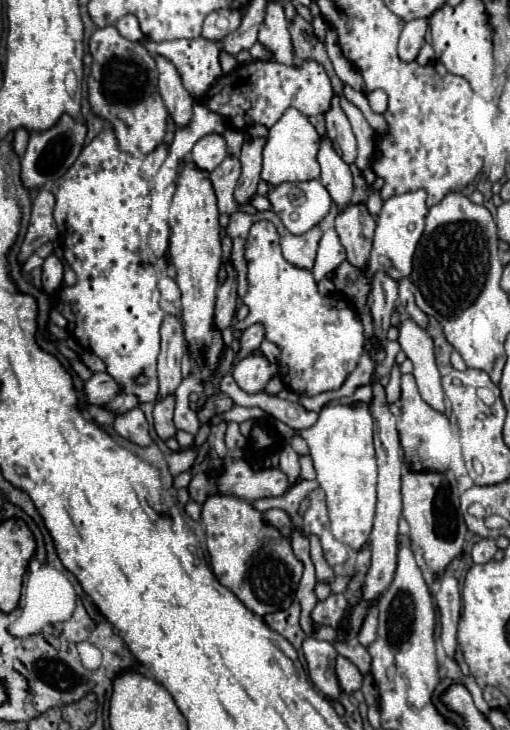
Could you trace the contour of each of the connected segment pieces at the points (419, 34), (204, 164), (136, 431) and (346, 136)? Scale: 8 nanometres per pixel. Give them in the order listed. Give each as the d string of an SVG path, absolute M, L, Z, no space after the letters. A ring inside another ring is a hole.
M410 20L406 22L402 34L400 34L400 42L398 42L398 56L404 62L412 62L416 60L422 44L424 44L424 36L428 30L428 20Z
M208 134L208 136L200 138L190 152L194 166L198 170L204 170L204 172L212 172L226 156L228 156L226 154L226 142L218 134Z
M134 408L134 410L126 412L126 414L116 416L114 430L122 438L126 438L126 440L130 440L130 442L134 442L134 444L138 444L142 448L146 448L146 446L152 444L152 438L148 434L148 424L146 424L144 412L140 408Z
M338 96L332 98L332 108L326 112L326 138L332 142L334 150L346 164L356 160L356 138L346 114L338 104Z

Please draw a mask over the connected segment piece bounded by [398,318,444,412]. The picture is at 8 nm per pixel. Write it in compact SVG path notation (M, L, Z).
M410 318L400 326L398 342L406 356L414 362L414 378L422 398L438 412L444 412L444 390L440 384L440 372L434 358L434 344L426 330L422 330Z

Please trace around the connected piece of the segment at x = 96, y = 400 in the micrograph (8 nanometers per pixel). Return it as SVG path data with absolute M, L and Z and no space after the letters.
M94 372L84 384L84 402L104 406L118 394L118 384L106 372Z

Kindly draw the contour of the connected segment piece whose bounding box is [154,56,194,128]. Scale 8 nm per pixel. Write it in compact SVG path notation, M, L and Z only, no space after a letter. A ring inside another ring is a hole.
M154 56L156 64L158 64L158 88L160 88L160 96L176 124L176 128L188 126L192 120L192 106L194 106L194 98L186 92L186 88L182 86L182 80L174 68L174 64L162 56Z

